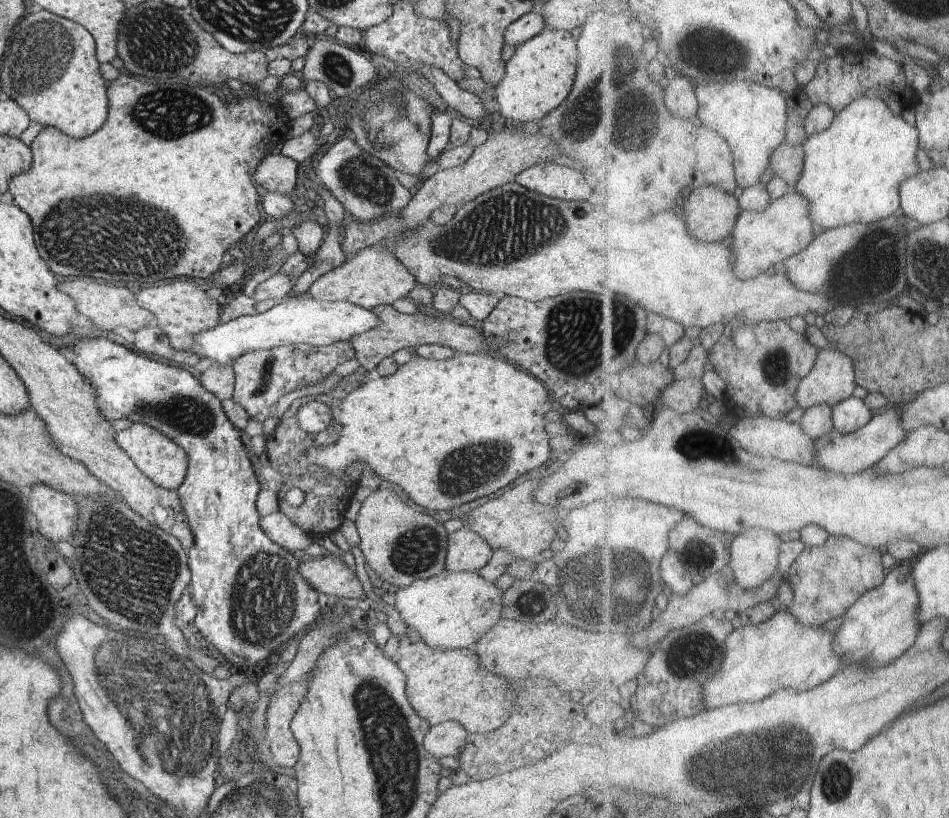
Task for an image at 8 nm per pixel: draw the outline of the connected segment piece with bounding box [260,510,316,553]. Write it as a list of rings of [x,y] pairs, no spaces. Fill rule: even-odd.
[[[280,510],[263,516],[260,519],[260,526],[264,534],[268,536],[274,544],[286,548],[293,552],[302,552],[316,540],[312,536],[306,534],[300,526],[296,526],[290,518]]]

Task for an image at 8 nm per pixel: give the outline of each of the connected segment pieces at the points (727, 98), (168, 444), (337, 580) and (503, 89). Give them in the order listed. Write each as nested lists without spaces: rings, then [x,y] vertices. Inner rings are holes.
[[[752,80],[730,84],[698,84],[701,110],[698,116],[706,127],[724,134],[735,153],[737,180],[744,190],[760,183],[771,167],[773,155],[788,139],[789,98],[777,87],[768,87]]]
[[[132,423],[129,428],[115,433],[115,440],[134,464],[152,482],[165,489],[177,489],[183,482],[189,465],[188,455],[160,430],[144,423]]]
[[[322,556],[317,560],[304,560],[300,563],[302,578],[318,592],[334,598],[365,598],[366,591],[358,580],[355,570],[340,558]]]
[[[545,28],[534,38],[516,47],[516,52],[505,64],[503,78],[495,86],[495,101],[498,105],[497,118],[501,123],[513,123],[521,126],[525,122],[539,123],[552,113],[572,91],[577,72],[576,33]]]

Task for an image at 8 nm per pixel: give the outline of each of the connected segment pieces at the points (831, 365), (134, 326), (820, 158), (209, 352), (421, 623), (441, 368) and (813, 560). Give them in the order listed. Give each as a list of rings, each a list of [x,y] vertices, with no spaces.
[[[829,346],[827,349],[821,350],[821,355],[814,372],[800,386],[800,406],[805,410],[822,404],[830,404],[835,407],[841,402],[852,398],[858,385],[859,378],[854,358],[850,354],[844,354],[844,352]]]
[[[68,278],[58,285],[58,290],[76,300],[77,310],[85,318],[90,319],[94,327],[102,330],[116,330],[122,327],[128,328],[128,330],[140,330],[144,326],[154,324],[154,314],[142,308],[128,288],[118,288],[112,284],[100,284],[100,282],[84,280],[84,278],[72,278],[72,280]]]
[[[882,97],[857,99],[837,116],[829,130],[811,136],[805,148],[807,164],[795,190],[813,203],[811,216],[819,231],[852,225],[854,222],[870,224],[902,213],[902,184],[922,172],[918,162],[918,152],[923,148],[920,128],[901,115],[894,114]]]
[[[307,292],[300,296],[294,295],[269,310],[266,310],[264,313],[241,316],[227,323],[219,322],[214,330],[198,332],[192,340],[194,340],[193,345],[196,346],[200,358],[206,358],[206,360],[216,362],[216,364],[222,368],[222,366],[233,364],[238,356],[242,356],[242,354],[246,354],[246,352],[268,350],[276,347],[292,348],[296,346],[308,346],[318,348],[318,346],[328,346],[328,344],[333,344],[335,342],[351,340],[353,336],[364,334],[372,330],[372,328],[376,328],[376,324],[378,324],[378,316],[374,314],[373,310],[366,310],[361,306],[344,300],[316,300],[316,298]]]
[[[444,571],[436,576],[417,580],[410,586],[401,588],[396,592],[396,602],[393,605],[403,622],[409,629],[416,630],[420,638],[432,648],[438,650],[460,650],[472,646],[482,638],[498,619],[502,616],[502,595],[504,592],[494,582],[486,582],[479,571],[450,573]]]
[[[464,353],[446,360],[430,360],[413,354],[392,376],[372,378],[348,392],[340,402],[342,428],[338,442],[334,446],[320,446],[316,462],[330,470],[344,470],[348,464],[364,462],[381,480],[398,484],[412,502],[422,508],[448,512],[448,508],[502,490],[522,474],[542,468],[554,457],[551,437],[544,426],[544,418],[553,404],[540,379],[507,359],[496,358],[495,354]]]
[[[832,535],[826,546],[809,546],[792,567],[790,581],[796,597],[787,610],[794,612],[806,626],[826,626],[830,620],[846,615],[868,591],[882,586],[892,571],[888,570],[888,562],[884,562],[884,552],[880,548],[862,544],[849,536]]]

